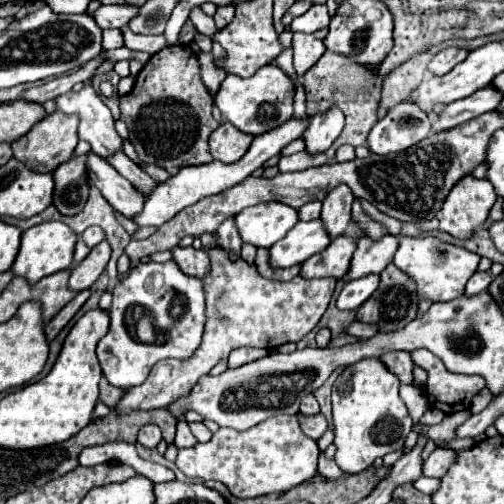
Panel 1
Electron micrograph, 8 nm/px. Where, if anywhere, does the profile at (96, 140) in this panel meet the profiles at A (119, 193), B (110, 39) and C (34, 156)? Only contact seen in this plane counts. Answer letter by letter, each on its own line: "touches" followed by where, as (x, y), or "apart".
A: touches (98, 156)
B: apart
C: touches (77, 118)

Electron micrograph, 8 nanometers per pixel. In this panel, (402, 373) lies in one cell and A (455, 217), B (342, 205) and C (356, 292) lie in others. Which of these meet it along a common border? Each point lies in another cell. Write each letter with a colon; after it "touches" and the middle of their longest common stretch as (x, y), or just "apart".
A: apart
B: apart
C: apart

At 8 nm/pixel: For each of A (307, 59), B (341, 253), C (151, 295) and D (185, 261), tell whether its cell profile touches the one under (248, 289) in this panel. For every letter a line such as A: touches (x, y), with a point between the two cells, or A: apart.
A: apart
B: touches (318, 277)
C: touches (179, 358)
D: touches (209, 267)

